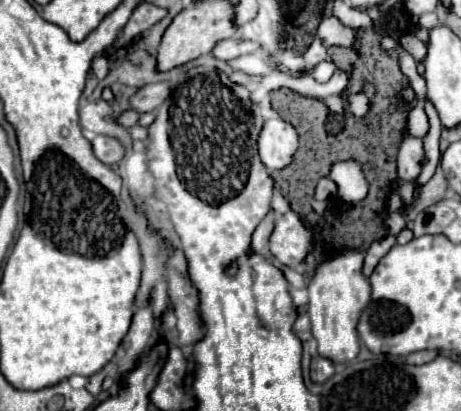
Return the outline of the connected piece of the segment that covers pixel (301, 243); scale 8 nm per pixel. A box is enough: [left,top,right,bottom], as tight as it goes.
[269,211,313,267]

